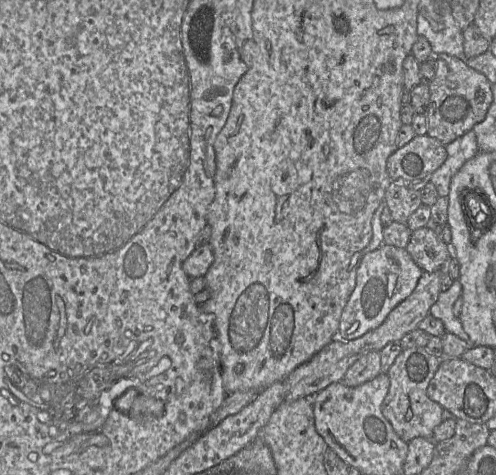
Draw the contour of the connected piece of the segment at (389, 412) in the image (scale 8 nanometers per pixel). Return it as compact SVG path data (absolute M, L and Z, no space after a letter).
M407 348L397 356L388 370L390 385L381 405L381 411L396 434L406 443L416 437L432 439L435 428L443 421L444 408L427 396L427 387L440 361L425 348Z

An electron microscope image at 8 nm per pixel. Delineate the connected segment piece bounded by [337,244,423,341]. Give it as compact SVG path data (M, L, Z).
M383 244L366 252L357 269L355 289L341 314L337 338L354 340L379 327L390 312L414 291L422 273L407 249Z

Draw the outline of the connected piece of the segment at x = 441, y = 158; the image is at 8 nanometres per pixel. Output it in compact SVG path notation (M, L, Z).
M428 134L415 135L410 142L398 148L389 156L387 172L393 182L404 184L416 191L421 191L431 182L433 173L445 162L446 158L446 147L437 139Z

